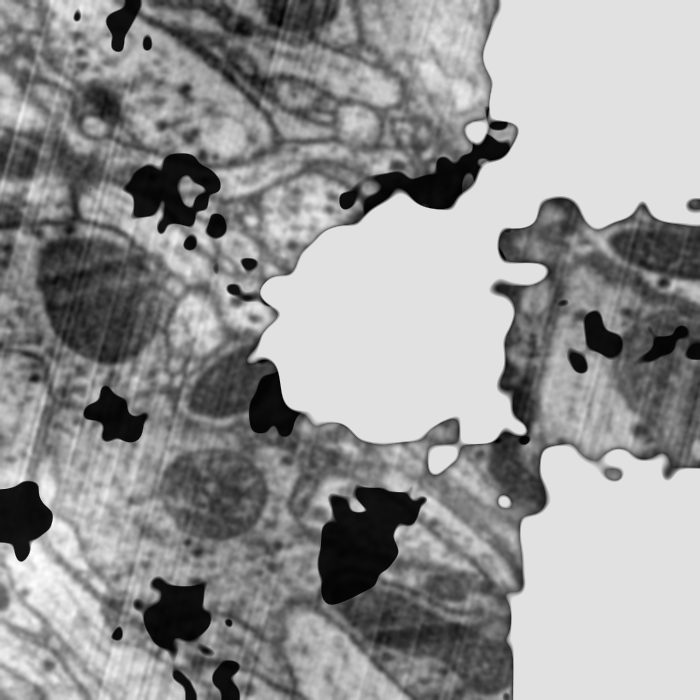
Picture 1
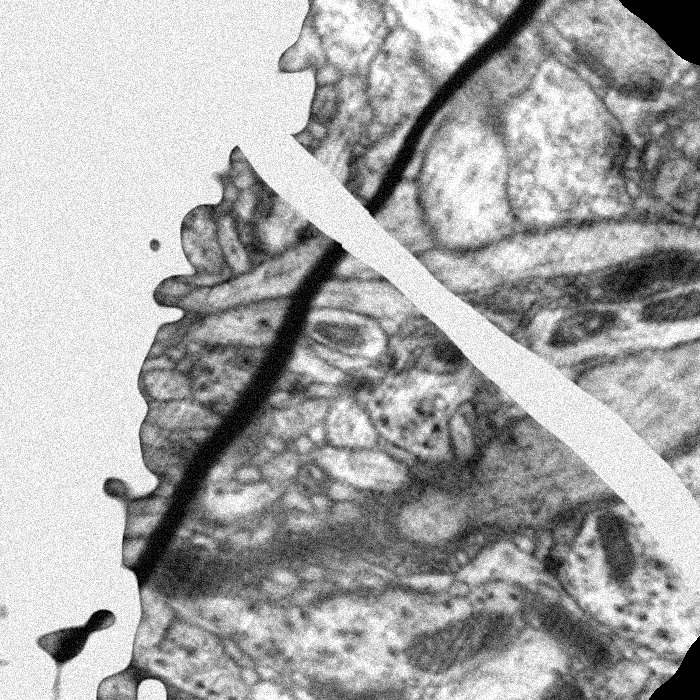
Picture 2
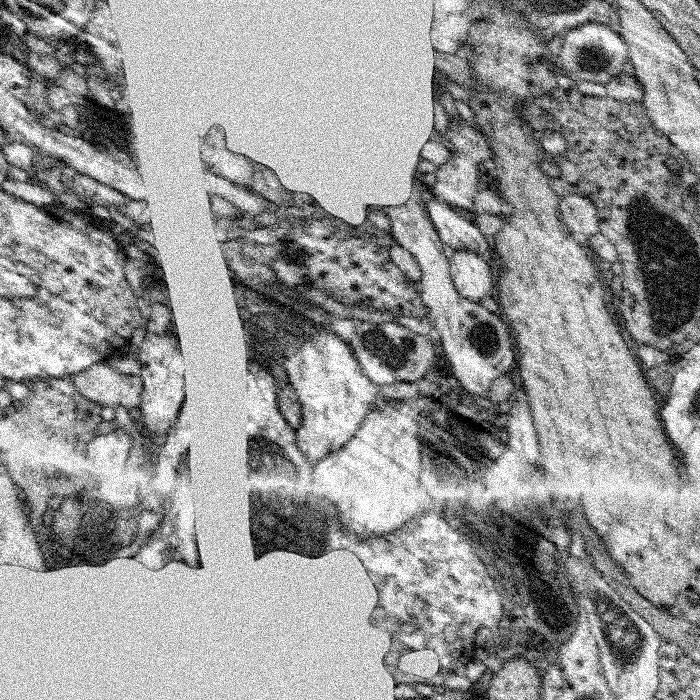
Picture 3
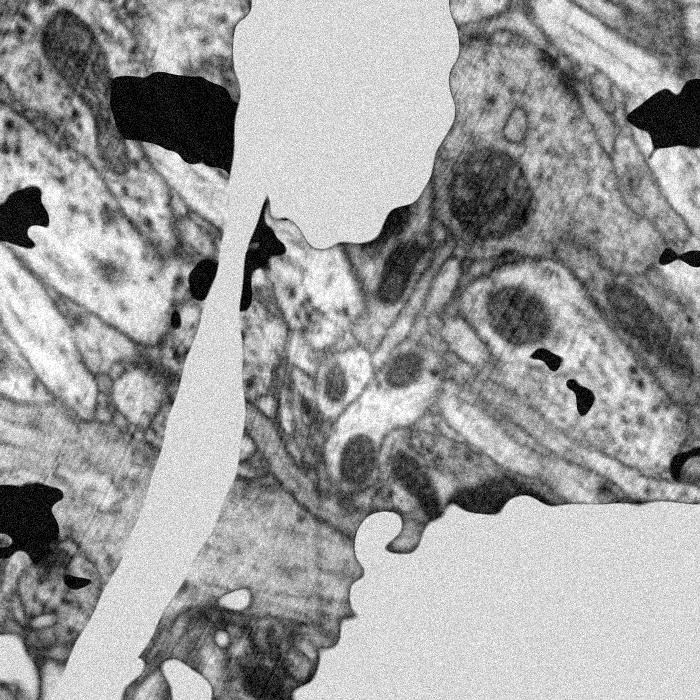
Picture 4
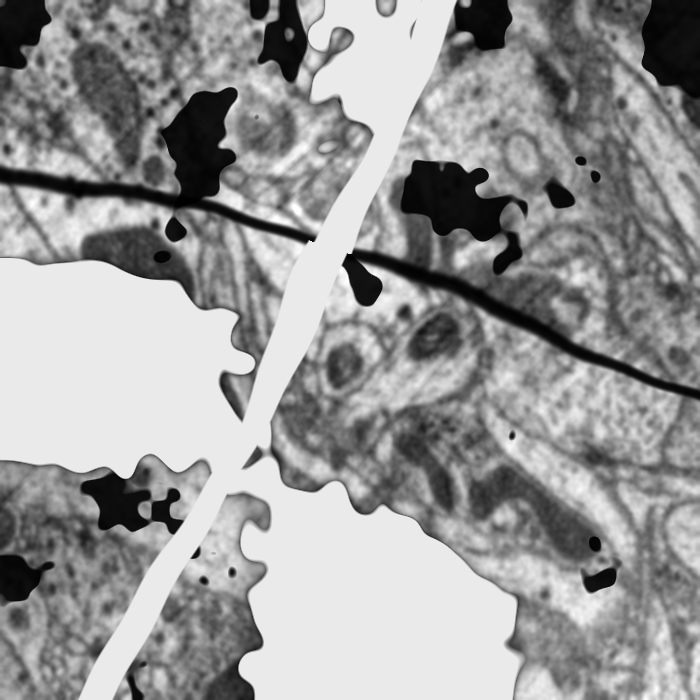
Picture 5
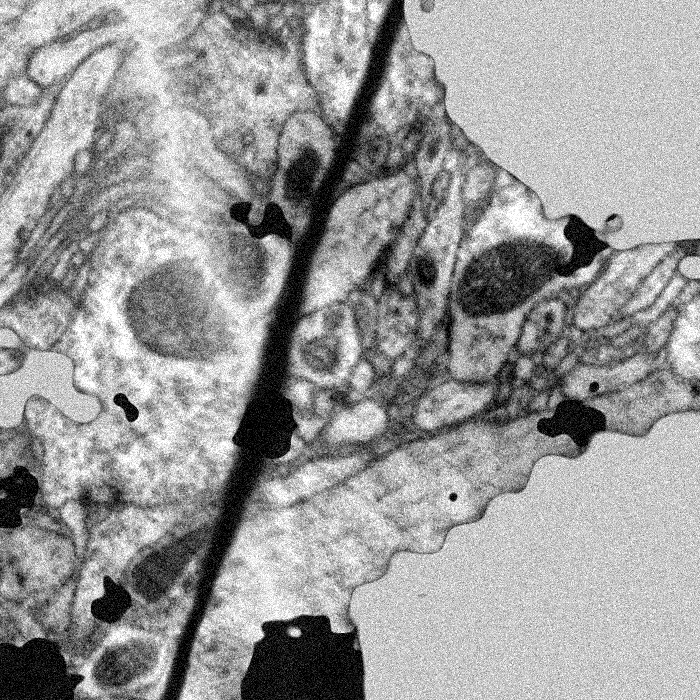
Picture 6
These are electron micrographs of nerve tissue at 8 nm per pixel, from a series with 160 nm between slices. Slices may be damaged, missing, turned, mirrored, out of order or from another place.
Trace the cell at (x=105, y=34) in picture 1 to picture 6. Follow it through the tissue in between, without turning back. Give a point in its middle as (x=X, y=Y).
(x=554, y=231)

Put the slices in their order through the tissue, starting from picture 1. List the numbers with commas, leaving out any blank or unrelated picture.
1, 4, 5, 6, 3, 2

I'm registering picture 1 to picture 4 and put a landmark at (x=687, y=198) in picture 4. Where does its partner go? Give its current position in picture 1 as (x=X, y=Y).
(x=257, y=696)

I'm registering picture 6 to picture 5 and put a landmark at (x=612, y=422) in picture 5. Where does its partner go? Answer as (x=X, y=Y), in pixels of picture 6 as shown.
(x=118, y=450)

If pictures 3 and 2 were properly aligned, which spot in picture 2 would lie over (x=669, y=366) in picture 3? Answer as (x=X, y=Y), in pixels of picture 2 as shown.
(x=555, y=572)

